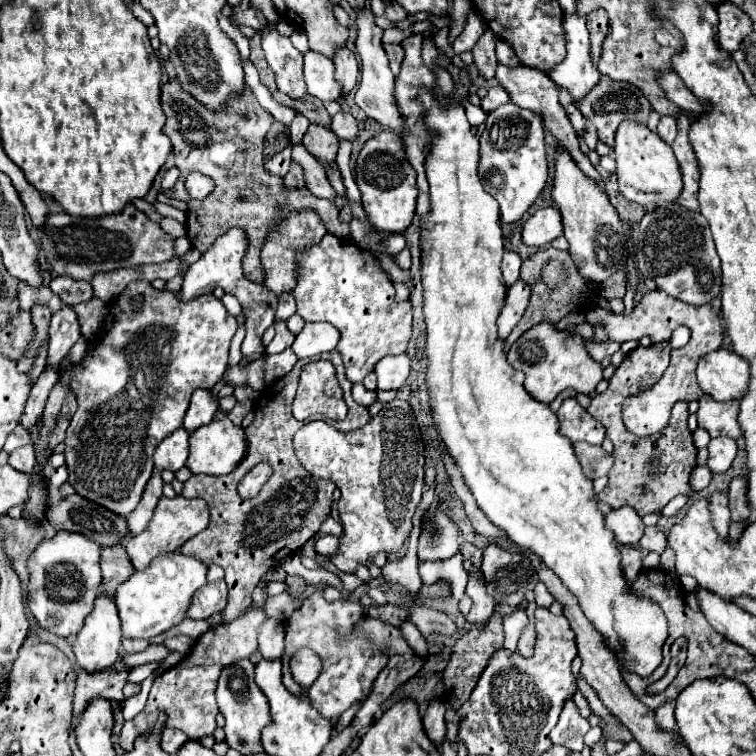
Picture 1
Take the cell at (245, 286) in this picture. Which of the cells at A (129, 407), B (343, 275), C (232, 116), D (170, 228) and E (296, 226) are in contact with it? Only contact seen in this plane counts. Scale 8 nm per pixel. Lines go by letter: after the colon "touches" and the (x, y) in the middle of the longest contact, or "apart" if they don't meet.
A: touches (192, 298)
B: apart
C: touches (245, 252)
D: apart
E: touches (270, 290)

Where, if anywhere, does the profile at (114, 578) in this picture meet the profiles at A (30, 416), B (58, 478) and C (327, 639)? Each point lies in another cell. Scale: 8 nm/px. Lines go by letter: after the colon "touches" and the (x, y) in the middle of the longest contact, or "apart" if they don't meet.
A: apart
B: apart
C: apart

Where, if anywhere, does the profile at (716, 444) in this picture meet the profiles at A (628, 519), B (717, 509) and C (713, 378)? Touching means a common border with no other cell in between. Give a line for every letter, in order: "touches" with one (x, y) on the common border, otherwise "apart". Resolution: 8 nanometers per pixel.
A: apart
B: apart
C: apart

